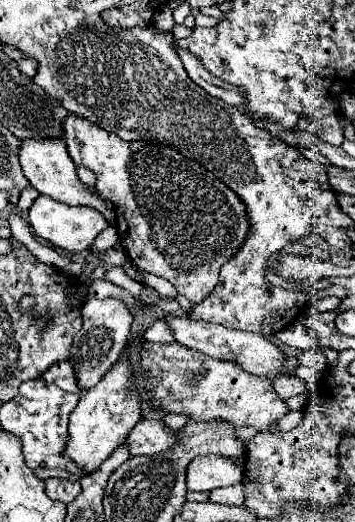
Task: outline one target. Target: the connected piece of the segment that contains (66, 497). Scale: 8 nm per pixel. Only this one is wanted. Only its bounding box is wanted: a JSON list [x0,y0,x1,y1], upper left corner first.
[45,479,81,505]

